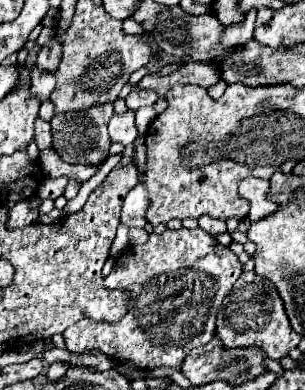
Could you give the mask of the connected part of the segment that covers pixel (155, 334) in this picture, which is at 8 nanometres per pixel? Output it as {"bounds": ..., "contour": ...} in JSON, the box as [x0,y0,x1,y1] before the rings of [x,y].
{"bounds":[64,228,242,372],"contour":[[[200,228],[194,230],[164,230],[162,234],[150,234],[146,244],[128,246],[116,260],[112,272],[104,278],[106,288],[122,288],[130,292],[130,306],[128,314],[120,320],[118,326],[96,322],[90,318],[78,320],[74,326],[64,330],[66,348],[74,354],[86,352],[90,348],[100,350],[102,354],[110,356],[112,360],[130,360],[138,368],[152,372],[158,368],[176,368],[180,370],[186,354],[206,342],[212,340],[216,334],[216,314],[222,306],[226,294],[232,290],[234,282],[242,274],[242,264],[238,256],[218,244],[212,236],[206,236]]]}

